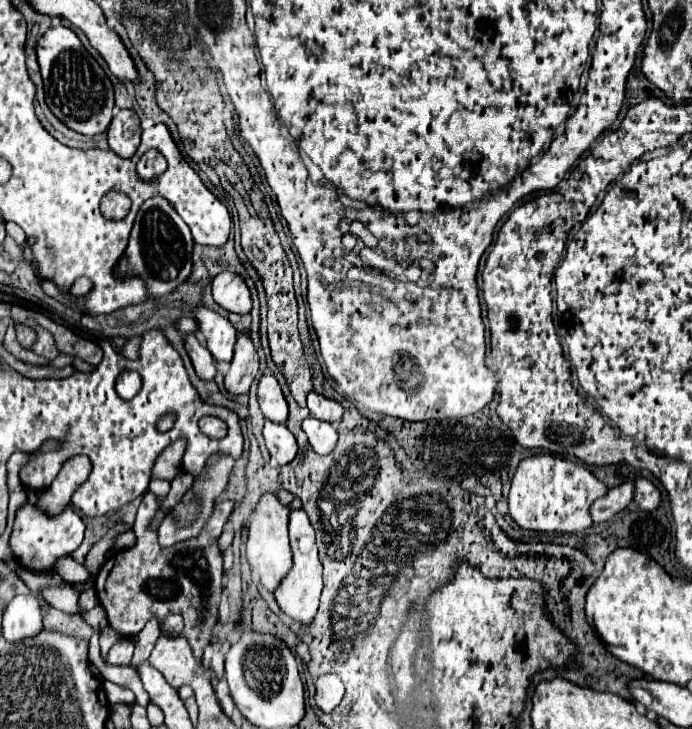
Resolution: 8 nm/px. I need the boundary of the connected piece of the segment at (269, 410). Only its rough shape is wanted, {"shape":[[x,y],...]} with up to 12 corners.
{"shape":[[264,374],[258,404],[268,420],[284,424],[288,404],[278,380]]}

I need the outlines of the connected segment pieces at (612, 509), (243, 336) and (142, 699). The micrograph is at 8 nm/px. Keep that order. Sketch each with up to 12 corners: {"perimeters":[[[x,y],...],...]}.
{"perimeters":[[[634,484],[610,488],[590,508],[600,524],[622,512],[634,494]],[[250,330],[238,334],[224,384],[246,394],[260,368]],[[98,632],[88,656],[106,680],[132,690],[140,706],[150,698],[131,666],[110,666],[100,658]]]}

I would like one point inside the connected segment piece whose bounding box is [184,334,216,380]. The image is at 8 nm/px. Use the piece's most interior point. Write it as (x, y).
(202, 359)

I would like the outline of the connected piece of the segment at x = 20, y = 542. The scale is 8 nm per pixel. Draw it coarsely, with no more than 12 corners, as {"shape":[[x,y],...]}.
{"shape":[[36,494],[16,514],[10,546],[28,570],[52,570],[82,544],[72,506],[48,518]]}

